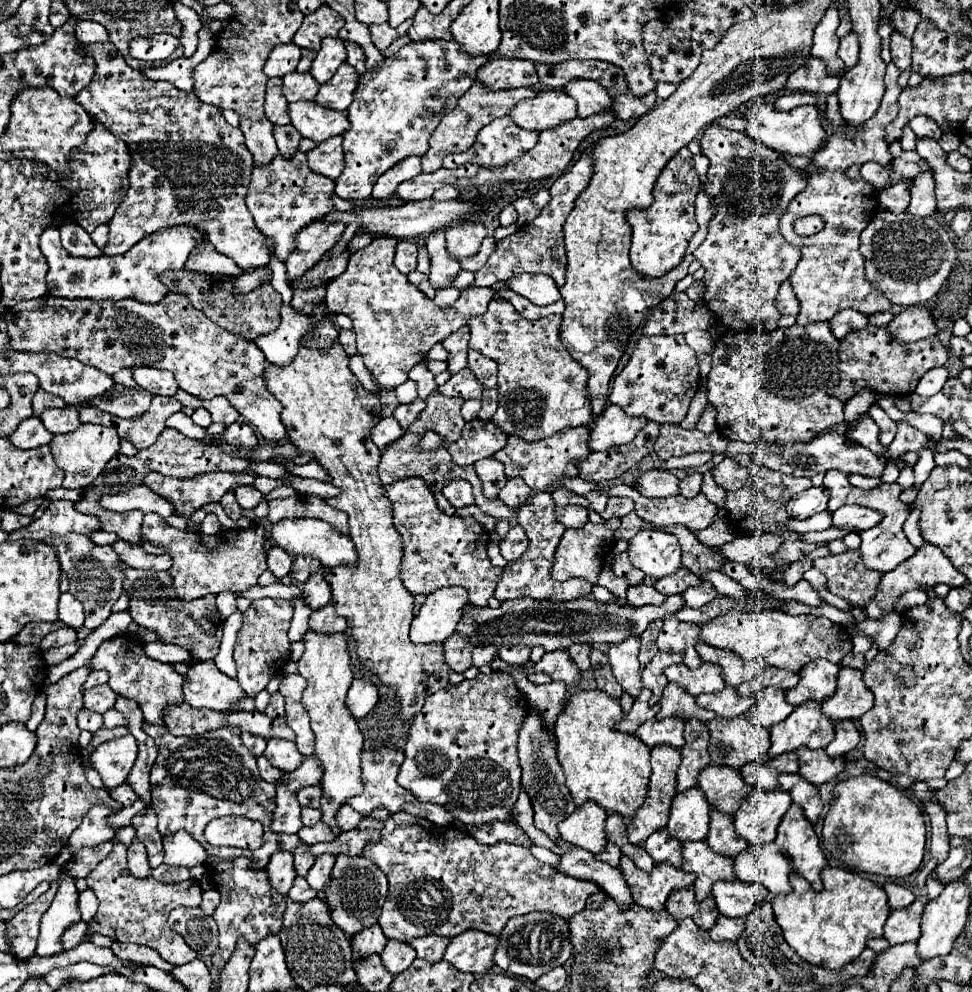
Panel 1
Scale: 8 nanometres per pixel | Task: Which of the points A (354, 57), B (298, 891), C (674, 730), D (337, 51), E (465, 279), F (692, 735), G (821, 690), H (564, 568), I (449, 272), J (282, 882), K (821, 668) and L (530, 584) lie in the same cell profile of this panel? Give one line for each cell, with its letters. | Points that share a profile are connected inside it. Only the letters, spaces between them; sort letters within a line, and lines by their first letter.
A
B
C
D
E
F
G K
H
I
J
L

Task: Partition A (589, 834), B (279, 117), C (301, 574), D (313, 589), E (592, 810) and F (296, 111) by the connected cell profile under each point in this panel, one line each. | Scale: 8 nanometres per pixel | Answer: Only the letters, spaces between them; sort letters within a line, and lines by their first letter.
A E
B
C
D
F

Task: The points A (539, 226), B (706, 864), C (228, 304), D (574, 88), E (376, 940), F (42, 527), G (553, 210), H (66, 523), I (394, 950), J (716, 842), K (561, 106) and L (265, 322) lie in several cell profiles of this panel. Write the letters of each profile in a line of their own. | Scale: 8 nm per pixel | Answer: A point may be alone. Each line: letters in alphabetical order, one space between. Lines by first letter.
A G
B
C L
D
E
F H
I
J
K

